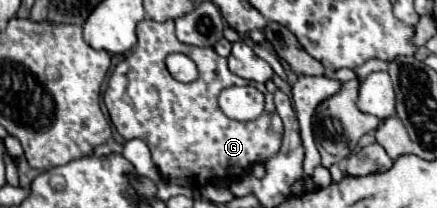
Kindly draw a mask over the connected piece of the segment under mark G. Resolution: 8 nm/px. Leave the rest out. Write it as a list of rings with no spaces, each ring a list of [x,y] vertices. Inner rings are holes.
[[[147,18],[147,20],[139,22],[137,24],[137,46],[133,48],[131,56],[126,56],[125,60],[116,66],[111,75],[108,81],[108,89],[103,96],[105,106],[109,110],[111,122],[115,122],[117,132],[125,140],[139,138],[149,146],[155,166],[159,168],[161,176],[171,184],[195,188],[195,186],[207,186],[215,180],[233,182],[233,180],[241,178],[255,162],[263,162],[263,160],[275,156],[275,152],[279,152],[279,140],[283,136],[283,124],[281,124],[281,120],[275,112],[273,94],[265,90],[264,84],[243,80],[239,76],[231,74],[229,68],[227,68],[227,60],[221,58],[213,48],[197,48],[197,46],[181,44],[175,36],[175,24],[171,20],[155,22],[155,20]],[[173,52],[183,52],[183,54],[191,56],[191,60],[195,60],[195,64],[199,68],[199,78],[195,82],[181,84],[181,82],[173,80],[173,76],[169,74],[169,70],[165,66],[165,58]],[[247,84],[259,88],[265,94],[265,110],[263,110],[261,118],[251,120],[251,122],[229,120],[219,110],[217,96],[223,88],[246,86]],[[115,114],[119,114],[119,118],[121,118],[119,122],[115,120]]]

